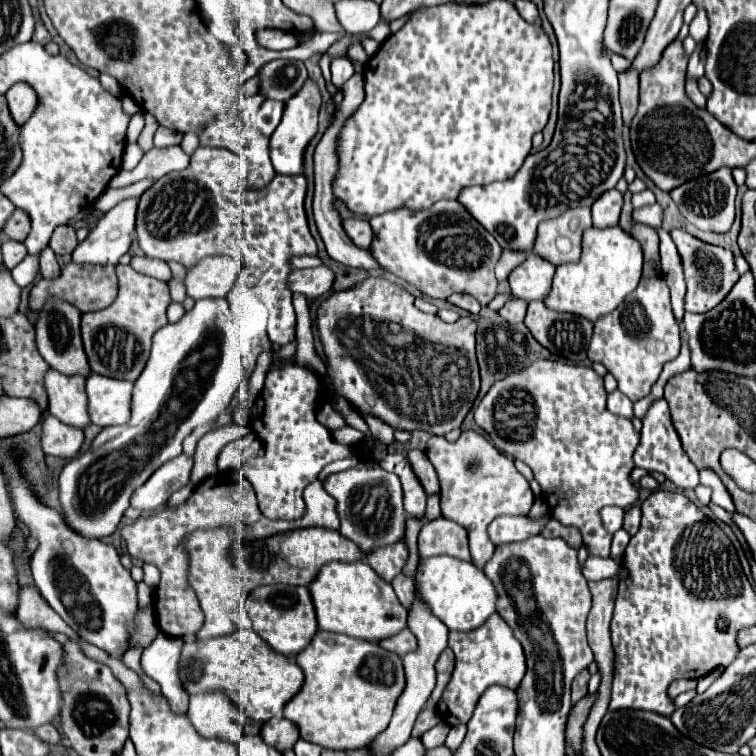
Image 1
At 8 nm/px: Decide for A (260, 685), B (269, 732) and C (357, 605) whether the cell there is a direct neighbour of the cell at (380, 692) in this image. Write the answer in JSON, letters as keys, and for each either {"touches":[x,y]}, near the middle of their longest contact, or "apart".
{"A":{"touches":[301,687]},"B":{"touches":[294,723]},"C":{"touches":[349,635]}}

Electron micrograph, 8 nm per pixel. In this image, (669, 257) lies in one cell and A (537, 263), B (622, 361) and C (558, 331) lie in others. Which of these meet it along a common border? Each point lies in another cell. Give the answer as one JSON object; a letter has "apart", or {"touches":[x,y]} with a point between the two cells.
{"A":"apart","B":{"touches":[670,296]},"C":"apart"}

